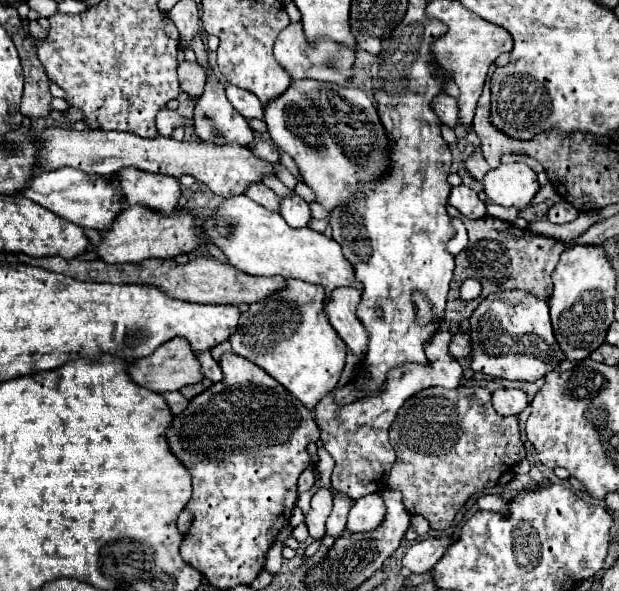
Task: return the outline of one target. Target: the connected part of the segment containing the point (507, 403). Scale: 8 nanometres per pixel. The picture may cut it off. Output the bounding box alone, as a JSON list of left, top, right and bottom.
[493,388,527,416]

